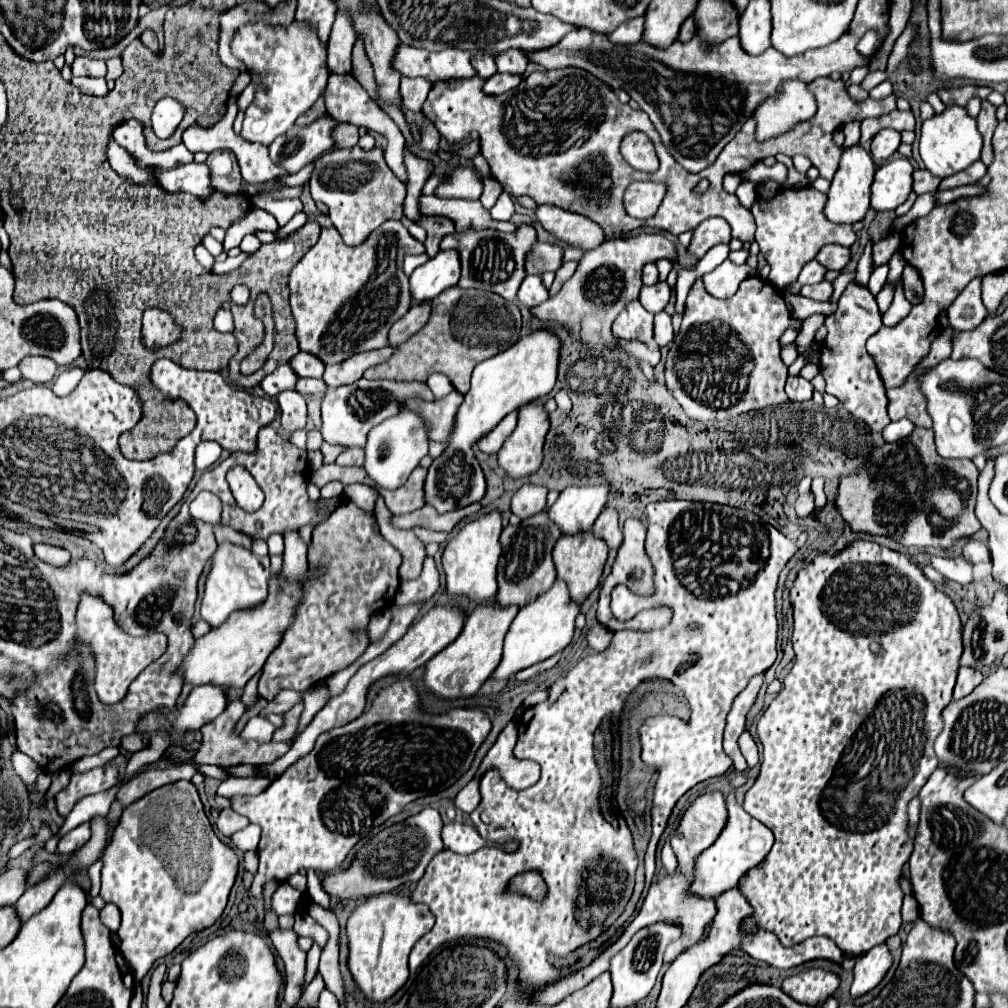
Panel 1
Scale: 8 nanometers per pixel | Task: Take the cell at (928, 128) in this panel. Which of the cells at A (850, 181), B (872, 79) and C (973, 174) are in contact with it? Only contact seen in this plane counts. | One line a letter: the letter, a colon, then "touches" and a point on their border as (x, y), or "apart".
A: apart
B: apart
C: touches (961, 170)

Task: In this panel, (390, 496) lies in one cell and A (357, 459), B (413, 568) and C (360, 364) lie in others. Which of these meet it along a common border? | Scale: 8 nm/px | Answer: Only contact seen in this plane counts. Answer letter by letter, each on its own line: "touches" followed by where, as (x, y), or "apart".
A: apart
B: touches (385, 504)
C: apart

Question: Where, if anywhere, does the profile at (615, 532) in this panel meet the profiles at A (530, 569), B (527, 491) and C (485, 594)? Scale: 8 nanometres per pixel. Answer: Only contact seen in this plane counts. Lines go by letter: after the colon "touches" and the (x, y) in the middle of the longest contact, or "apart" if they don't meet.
A: apart
B: apart
C: apart

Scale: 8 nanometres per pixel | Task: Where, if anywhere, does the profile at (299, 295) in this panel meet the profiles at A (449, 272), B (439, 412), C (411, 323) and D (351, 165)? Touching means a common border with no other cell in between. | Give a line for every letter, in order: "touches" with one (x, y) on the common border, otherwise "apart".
A: touches (409, 291)
B: apart
C: touches (395, 322)
D: touches (366, 237)

